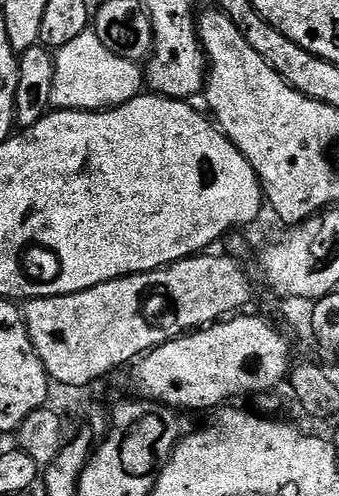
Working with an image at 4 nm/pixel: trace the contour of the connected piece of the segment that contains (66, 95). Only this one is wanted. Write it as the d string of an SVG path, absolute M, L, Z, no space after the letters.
M88 30L84 34L80 34L80 38L72 38L72 42L68 42L68 46L57 49L54 59L54 77L52 78L52 92L50 103L58 110L109 110L117 105L126 104L132 98L143 95L144 92L144 72L135 61L124 58L120 54L116 54L112 50L108 50L108 46L104 46L104 42L100 42L100 38L93 30Z

